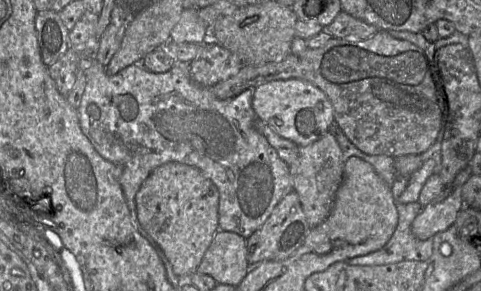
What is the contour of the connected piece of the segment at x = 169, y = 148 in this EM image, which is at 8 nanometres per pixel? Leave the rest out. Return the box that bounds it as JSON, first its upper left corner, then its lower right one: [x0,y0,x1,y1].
[77,56,292,239]

